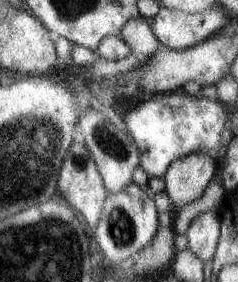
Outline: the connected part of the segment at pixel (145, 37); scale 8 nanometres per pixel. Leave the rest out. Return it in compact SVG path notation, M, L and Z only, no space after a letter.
M143 18L128 20L120 36L130 48L130 54L134 54L140 60L149 59L161 46L153 34L150 22Z

